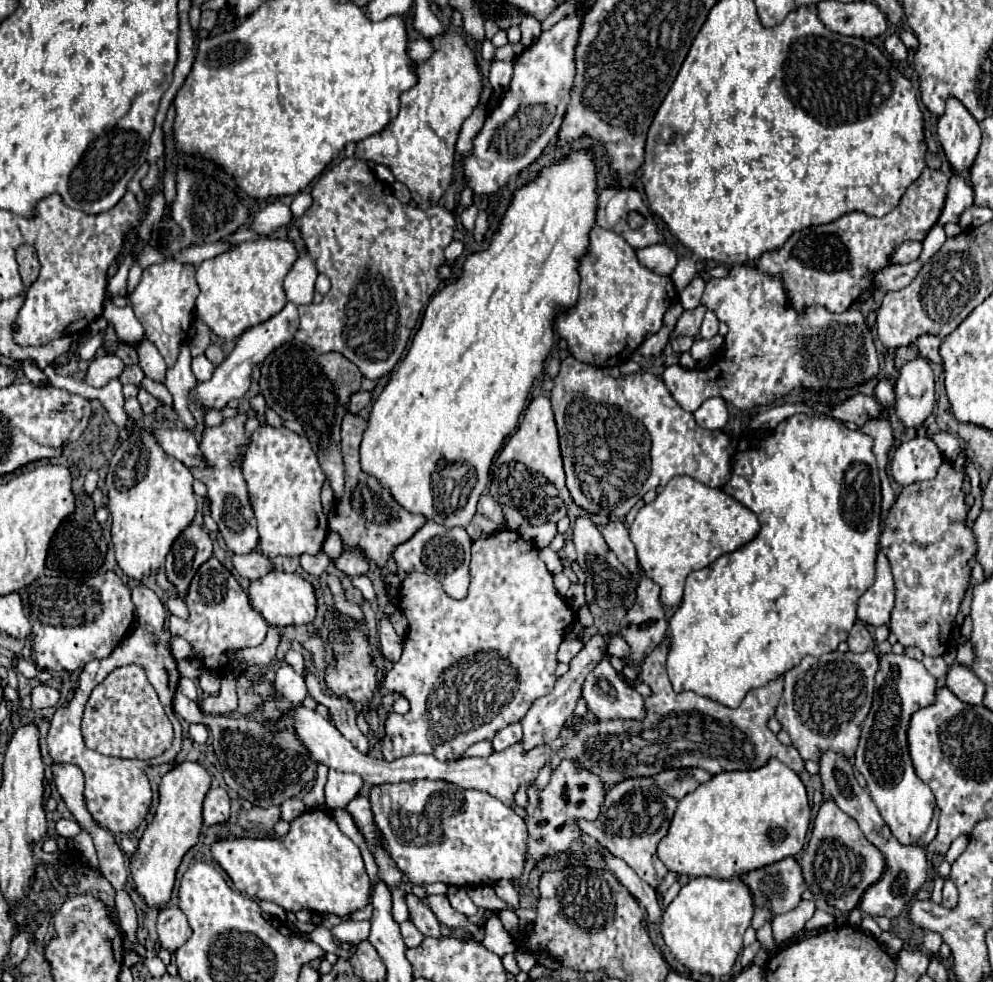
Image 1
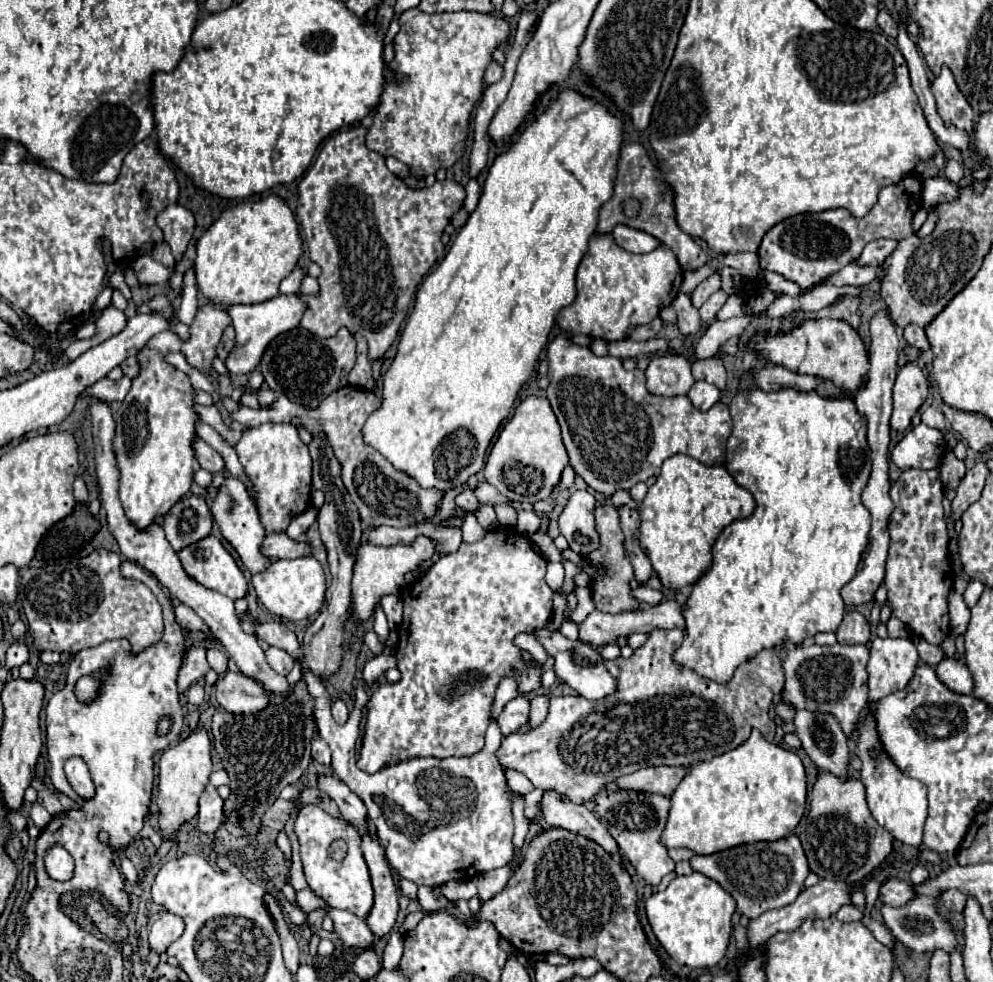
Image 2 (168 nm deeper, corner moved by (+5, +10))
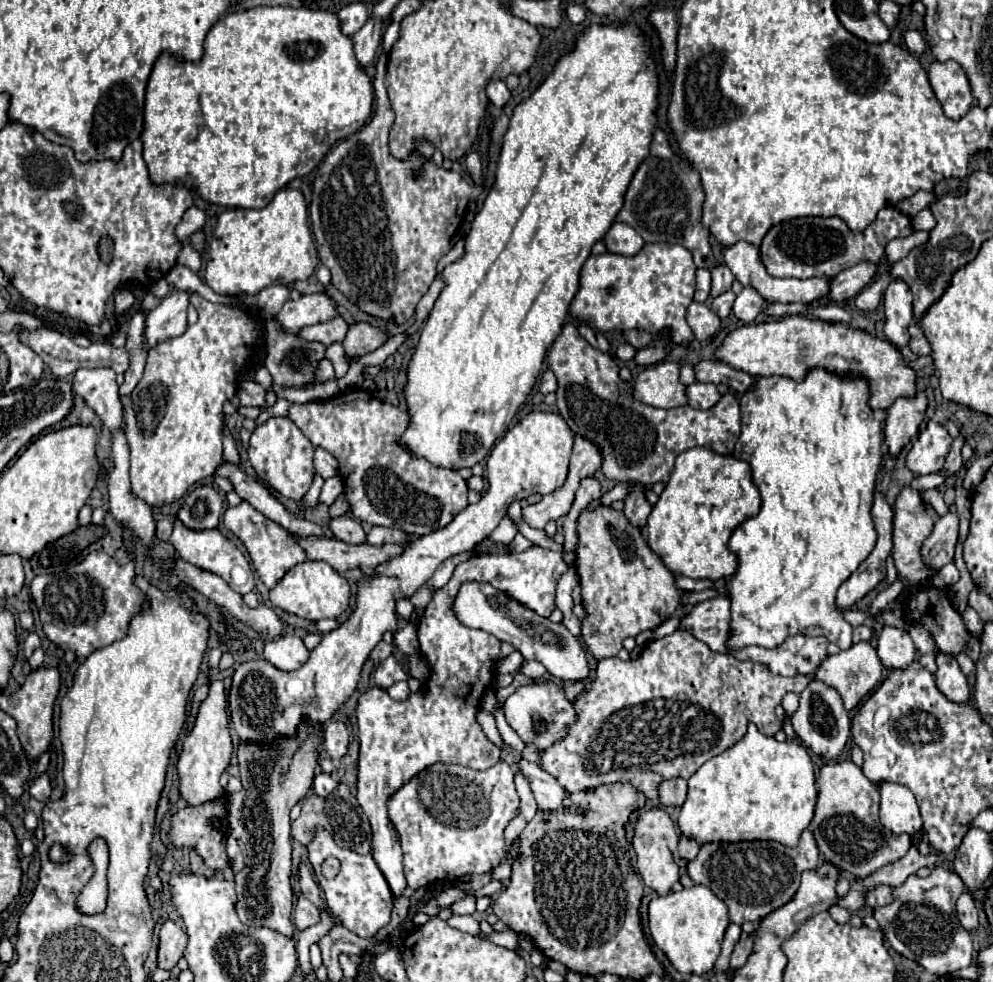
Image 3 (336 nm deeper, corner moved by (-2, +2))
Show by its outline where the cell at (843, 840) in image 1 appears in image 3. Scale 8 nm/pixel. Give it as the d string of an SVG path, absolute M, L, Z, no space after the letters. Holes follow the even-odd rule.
M840 761L832 765L824 765L818 777L818 801L814 819L810 823L810 831L816 839L818 851L824 863L832 863L840 867L842 873L850 877L868 877L882 865L894 863L906 855L912 845L908 835L892 835L878 821L880 793L878 787L864 777L862 769L858 769L852 761Z

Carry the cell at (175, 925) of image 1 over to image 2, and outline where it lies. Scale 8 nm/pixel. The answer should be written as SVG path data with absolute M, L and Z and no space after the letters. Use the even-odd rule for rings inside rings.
M161 911L157 915L151 915L149 923L147 923L151 951L165 953L167 947L183 935L183 929L185 929L183 919L169 913L169 911Z

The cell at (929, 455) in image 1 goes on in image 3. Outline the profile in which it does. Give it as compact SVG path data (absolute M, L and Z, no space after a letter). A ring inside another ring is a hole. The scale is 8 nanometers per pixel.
M930 421L928 427L920 433L916 443L912 445L906 457L906 467L914 475L938 473L944 467L950 445L952 445L952 437L948 435L948 431Z

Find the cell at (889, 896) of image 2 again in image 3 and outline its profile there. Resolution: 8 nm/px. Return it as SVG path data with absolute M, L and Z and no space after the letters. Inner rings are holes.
M880 885L872 893L866 895L866 905L870 905L870 907L880 907L880 905L888 905L888 903L892 903L892 889L888 885Z

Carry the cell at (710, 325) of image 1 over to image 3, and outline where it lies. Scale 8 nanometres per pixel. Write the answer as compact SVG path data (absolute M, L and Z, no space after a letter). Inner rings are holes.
M726 291L726 293L722 293L720 297L712 299L710 309L712 309L712 311L714 311L714 313L720 317L720 319L726 319L726 317L730 315L730 311L732 311L734 299L736 299L736 295L734 295L732 291Z

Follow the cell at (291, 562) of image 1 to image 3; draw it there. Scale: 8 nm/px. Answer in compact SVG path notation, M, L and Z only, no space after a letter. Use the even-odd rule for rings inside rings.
M278 399L276 403L268 408L263 408L259 417L255 420L257 426L265 423L270 417L275 416L286 416L288 409L290 407L290 402L285 399Z

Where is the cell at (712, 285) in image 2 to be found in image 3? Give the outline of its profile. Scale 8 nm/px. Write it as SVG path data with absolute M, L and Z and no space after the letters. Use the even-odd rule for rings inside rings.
M714 267L712 269L712 293L710 293L710 297L718 297L718 295L730 291L732 281L734 281L734 275L730 273L728 267Z

